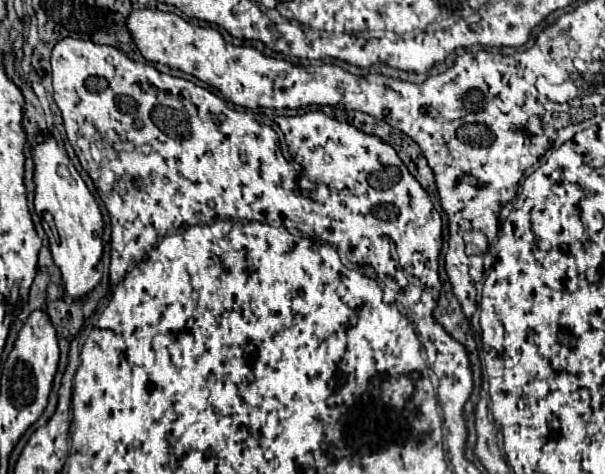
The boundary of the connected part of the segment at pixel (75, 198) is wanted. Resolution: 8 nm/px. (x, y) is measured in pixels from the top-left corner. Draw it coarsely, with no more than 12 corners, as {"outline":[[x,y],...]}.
{"outline":[[52,135],[34,147],[34,209],[70,301],[102,279],[104,221]]}

